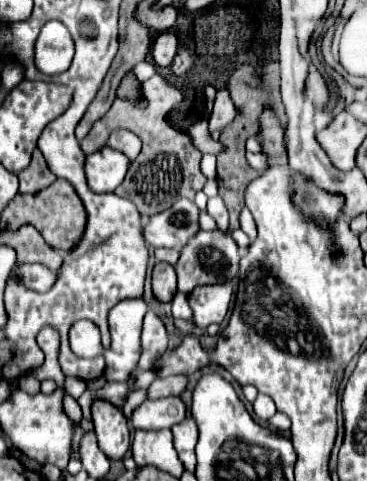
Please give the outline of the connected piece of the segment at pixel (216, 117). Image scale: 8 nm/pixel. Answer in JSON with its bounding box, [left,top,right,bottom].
[209,90,236,134]

